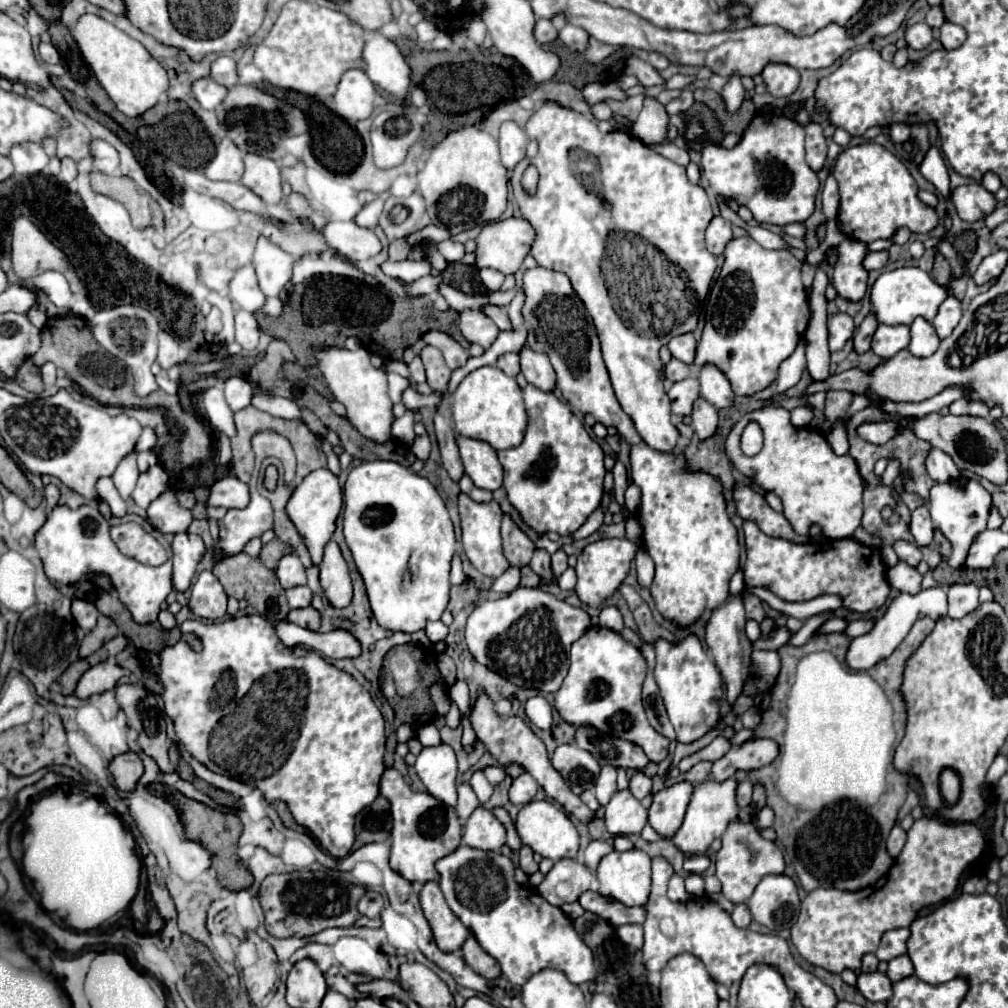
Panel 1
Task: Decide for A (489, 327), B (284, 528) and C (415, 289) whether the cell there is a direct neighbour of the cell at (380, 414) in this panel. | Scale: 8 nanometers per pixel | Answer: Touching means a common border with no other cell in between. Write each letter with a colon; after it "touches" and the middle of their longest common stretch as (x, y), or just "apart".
A: apart
B: apart
C: apart

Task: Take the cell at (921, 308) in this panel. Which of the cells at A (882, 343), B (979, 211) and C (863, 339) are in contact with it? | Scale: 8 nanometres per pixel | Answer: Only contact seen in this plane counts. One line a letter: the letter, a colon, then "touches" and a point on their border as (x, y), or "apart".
A: touches (893, 325)
B: apart
C: touches (875, 317)

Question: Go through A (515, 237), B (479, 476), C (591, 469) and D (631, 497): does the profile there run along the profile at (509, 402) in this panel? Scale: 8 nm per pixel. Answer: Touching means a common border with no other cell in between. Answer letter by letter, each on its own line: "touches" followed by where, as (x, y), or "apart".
A: apart
B: touches (479, 440)
C: touches (525, 427)
D: apart

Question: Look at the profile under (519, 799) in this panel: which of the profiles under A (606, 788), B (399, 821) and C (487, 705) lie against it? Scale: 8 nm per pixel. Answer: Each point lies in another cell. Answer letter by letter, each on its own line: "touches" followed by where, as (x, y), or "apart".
A: apart
B: apart
C: touches (534, 778)

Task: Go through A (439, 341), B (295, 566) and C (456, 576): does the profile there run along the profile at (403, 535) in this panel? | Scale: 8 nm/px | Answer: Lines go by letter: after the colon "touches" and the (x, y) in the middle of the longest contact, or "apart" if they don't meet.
A: apart
B: apart
C: touches (450, 568)

